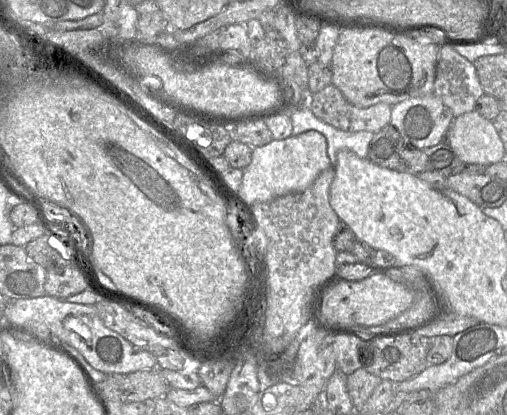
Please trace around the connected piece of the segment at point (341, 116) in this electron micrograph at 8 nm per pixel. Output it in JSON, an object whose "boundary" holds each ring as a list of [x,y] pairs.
{"boundary":[[[332,83],[309,96],[307,106],[323,122],[346,132],[378,132],[390,124],[391,106],[387,103],[359,108],[346,100]]]}

